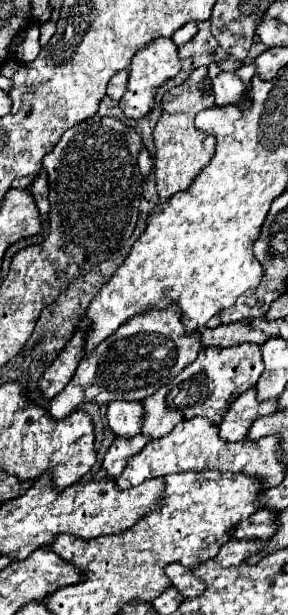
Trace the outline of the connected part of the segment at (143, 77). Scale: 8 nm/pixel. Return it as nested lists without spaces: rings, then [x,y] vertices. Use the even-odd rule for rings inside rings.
[[[159,37],[159,41],[151,41],[149,45],[145,45],[145,49],[139,49],[133,55],[133,61],[129,63],[127,87],[119,101],[119,107],[123,109],[123,113],[131,119],[141,119],[143,115],[147,115],[149,109],[153,107],[153,97],[155,97],[157,87],[165,83],[167,79],[175,77],[179,69],[181,69],[181,63],[177,57],[177,45],[169,37]]]

